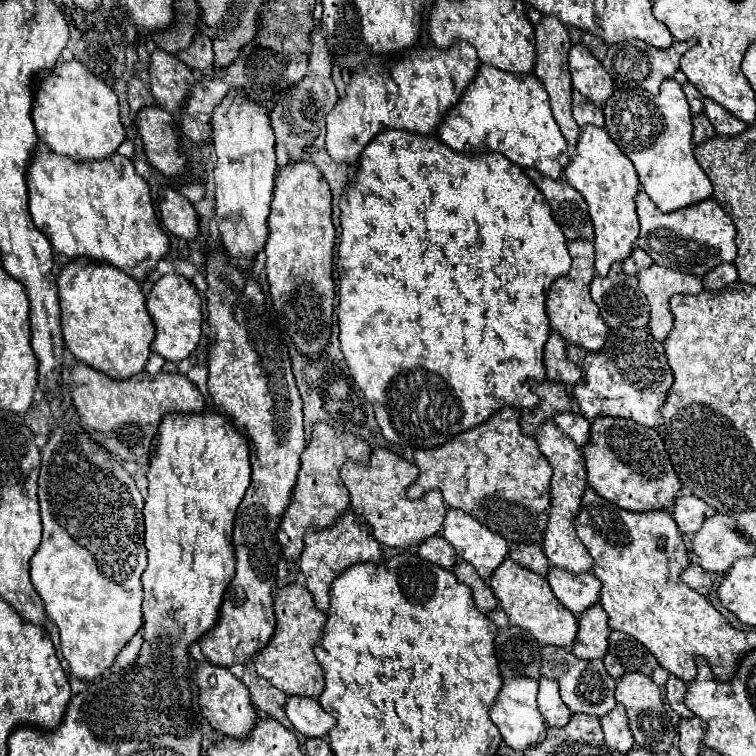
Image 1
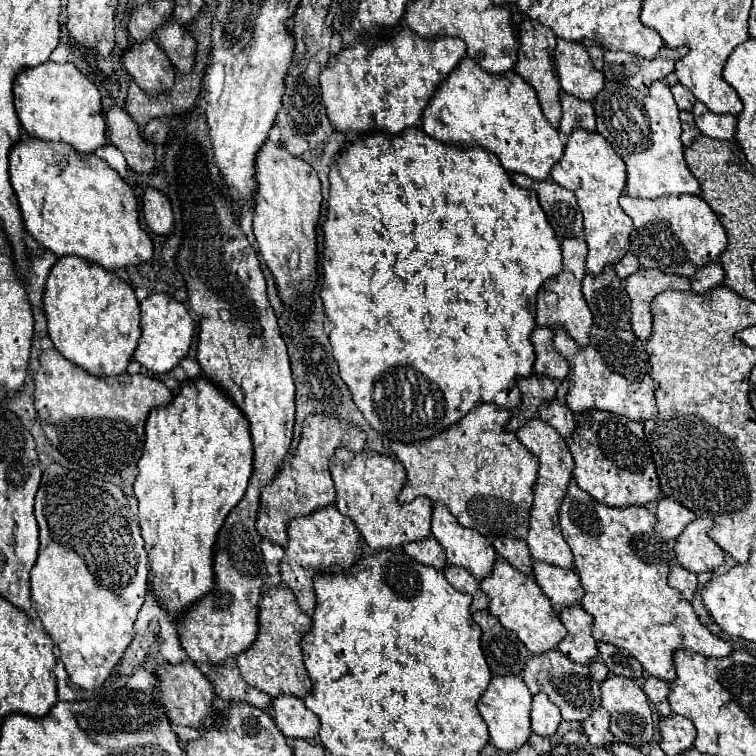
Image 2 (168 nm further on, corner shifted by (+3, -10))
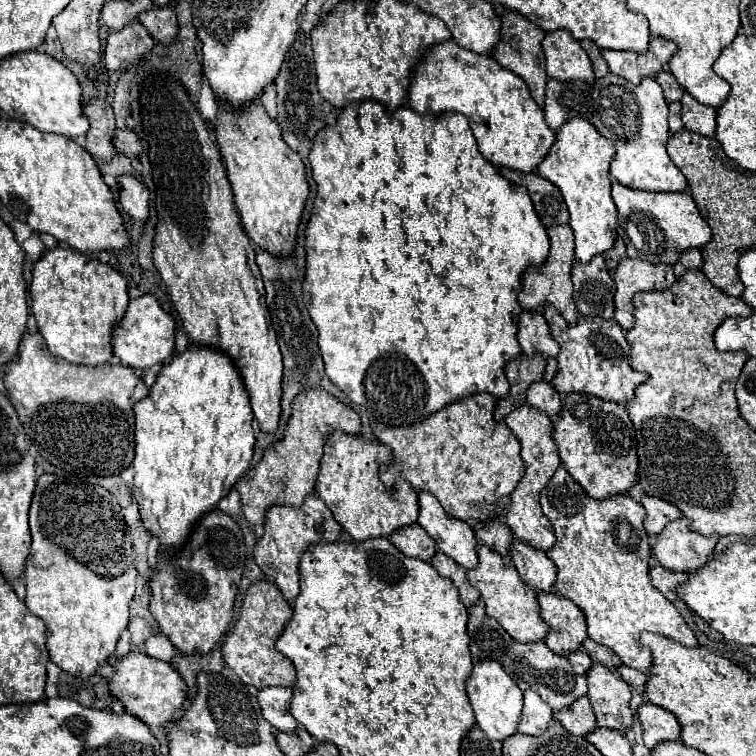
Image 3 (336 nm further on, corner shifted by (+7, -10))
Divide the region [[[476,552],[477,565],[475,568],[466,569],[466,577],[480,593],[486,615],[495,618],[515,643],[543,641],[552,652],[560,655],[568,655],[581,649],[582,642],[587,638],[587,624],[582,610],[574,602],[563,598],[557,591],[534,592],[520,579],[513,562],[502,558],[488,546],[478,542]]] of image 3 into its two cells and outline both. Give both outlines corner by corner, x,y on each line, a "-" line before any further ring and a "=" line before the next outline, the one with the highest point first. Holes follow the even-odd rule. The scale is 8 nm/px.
479,542
476,552
478,555
477,565
475,568
466,569
466,577
480,593
486,615
495,618
515,643
543,641
548,633
548,625
539,614
536,592
524,584
510,560
502,558
498,552
=
557,591
536,593
536,601
538,601
539,614
548,625
548,633
543,640
548,648
560,655
568,655
570,652
581,649
582,642
587,638
587,624
582,610
568,598
557,594

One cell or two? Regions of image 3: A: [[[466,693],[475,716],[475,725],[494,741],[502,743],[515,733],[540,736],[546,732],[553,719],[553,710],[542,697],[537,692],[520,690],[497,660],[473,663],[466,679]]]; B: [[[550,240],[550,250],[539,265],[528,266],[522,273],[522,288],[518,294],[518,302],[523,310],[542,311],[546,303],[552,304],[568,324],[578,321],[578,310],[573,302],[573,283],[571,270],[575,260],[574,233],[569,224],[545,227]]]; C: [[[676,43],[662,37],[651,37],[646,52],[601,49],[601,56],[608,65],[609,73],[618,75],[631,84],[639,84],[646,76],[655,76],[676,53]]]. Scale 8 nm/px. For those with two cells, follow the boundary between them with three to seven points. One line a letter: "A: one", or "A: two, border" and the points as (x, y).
A: two, border (523, 691), (523, 703), (517, 722), (517, 732)
B: one
C: one

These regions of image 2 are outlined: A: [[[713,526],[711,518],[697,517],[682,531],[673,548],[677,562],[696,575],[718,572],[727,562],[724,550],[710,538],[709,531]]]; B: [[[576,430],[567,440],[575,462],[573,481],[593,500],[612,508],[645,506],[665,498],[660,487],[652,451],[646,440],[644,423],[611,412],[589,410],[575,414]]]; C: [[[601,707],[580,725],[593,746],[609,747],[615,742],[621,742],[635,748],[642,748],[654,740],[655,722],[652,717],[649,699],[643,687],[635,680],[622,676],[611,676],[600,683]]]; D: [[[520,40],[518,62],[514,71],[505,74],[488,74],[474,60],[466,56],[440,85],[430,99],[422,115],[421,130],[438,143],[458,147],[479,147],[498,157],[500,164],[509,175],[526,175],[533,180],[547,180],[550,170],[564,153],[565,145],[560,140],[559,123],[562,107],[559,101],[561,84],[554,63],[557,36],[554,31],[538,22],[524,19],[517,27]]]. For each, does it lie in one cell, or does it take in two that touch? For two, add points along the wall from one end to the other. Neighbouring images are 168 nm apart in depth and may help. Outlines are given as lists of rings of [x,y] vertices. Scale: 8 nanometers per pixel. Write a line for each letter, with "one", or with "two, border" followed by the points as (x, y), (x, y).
A: one
B: one
C: two, border (601, 707), (609, 713), (609, 730), (615, 741)
D: two, border (513, 71), (516, 71), (533, 87), (541, 112), (547, 121), (558, 130)

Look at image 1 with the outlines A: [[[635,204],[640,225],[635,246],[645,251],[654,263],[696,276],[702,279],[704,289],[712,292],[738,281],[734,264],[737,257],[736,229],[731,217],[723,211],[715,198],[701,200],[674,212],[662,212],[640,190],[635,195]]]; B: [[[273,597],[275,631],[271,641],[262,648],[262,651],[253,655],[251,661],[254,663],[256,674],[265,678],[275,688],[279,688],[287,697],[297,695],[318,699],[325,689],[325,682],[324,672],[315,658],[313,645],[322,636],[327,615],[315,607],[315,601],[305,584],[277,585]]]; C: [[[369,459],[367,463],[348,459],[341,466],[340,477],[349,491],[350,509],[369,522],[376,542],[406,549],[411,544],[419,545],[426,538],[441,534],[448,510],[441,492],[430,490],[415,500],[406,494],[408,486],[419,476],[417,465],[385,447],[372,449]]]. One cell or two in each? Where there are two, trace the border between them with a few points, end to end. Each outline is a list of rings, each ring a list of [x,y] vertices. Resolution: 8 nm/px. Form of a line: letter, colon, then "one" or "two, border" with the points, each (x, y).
A: two, border (733, 263), (731, 261), (719, 263), (701, 278)
B: one
C: one

